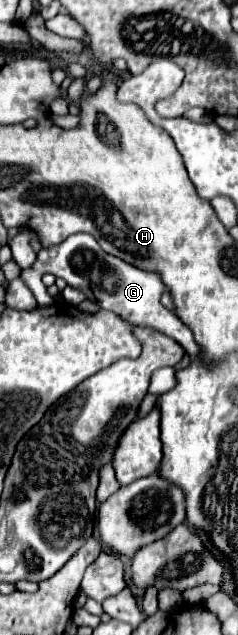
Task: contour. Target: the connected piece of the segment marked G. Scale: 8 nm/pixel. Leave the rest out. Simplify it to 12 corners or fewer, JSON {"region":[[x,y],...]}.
{"region":[[73,234],[42,248],[21,277],[40,307],[44,274],[85,290],[103,310],[173,338],[193,334],[161,306],[159,274]]}

